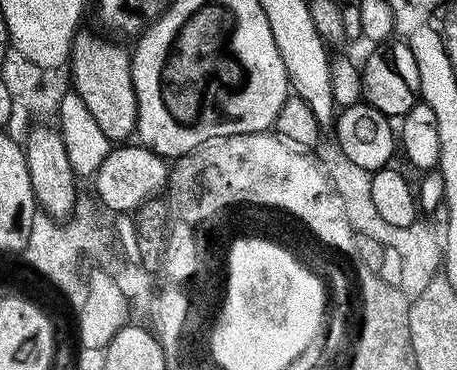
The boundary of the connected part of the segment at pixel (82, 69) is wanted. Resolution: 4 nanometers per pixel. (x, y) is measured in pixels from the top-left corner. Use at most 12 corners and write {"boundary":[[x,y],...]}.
{"boundary":[[108,39],[72,40],[72,85],[113,144],[136,133],[132,61]]}

